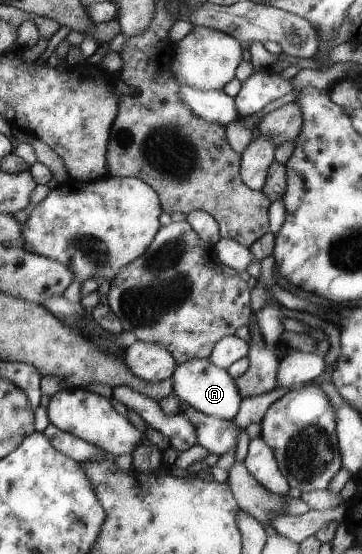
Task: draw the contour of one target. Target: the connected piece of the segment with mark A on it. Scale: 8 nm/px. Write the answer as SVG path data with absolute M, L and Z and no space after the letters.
M194 358L177 364L177 369L169 378L174 395L196 411L221 420L231 420L238 413L242 397L233 378L226 370L214 367L208 358Z

